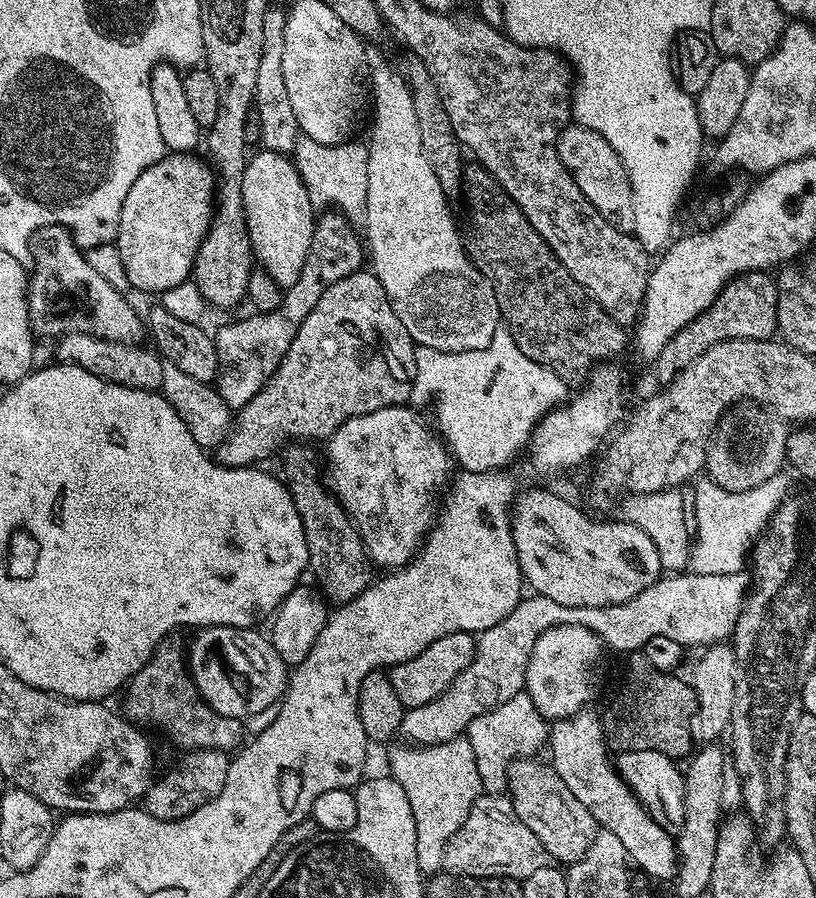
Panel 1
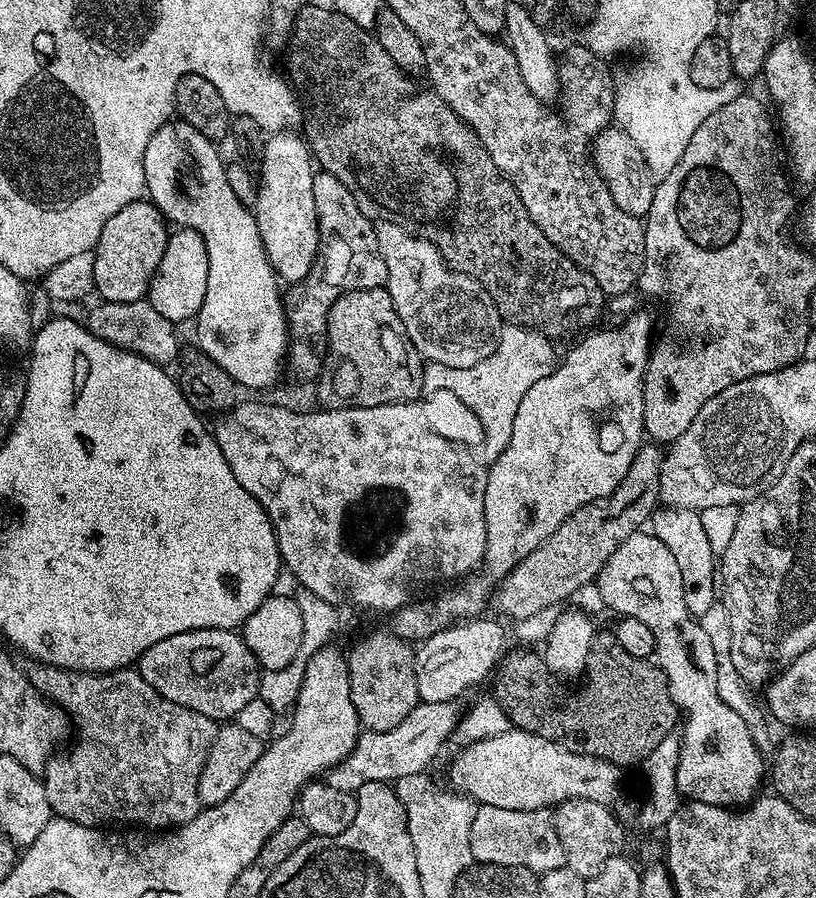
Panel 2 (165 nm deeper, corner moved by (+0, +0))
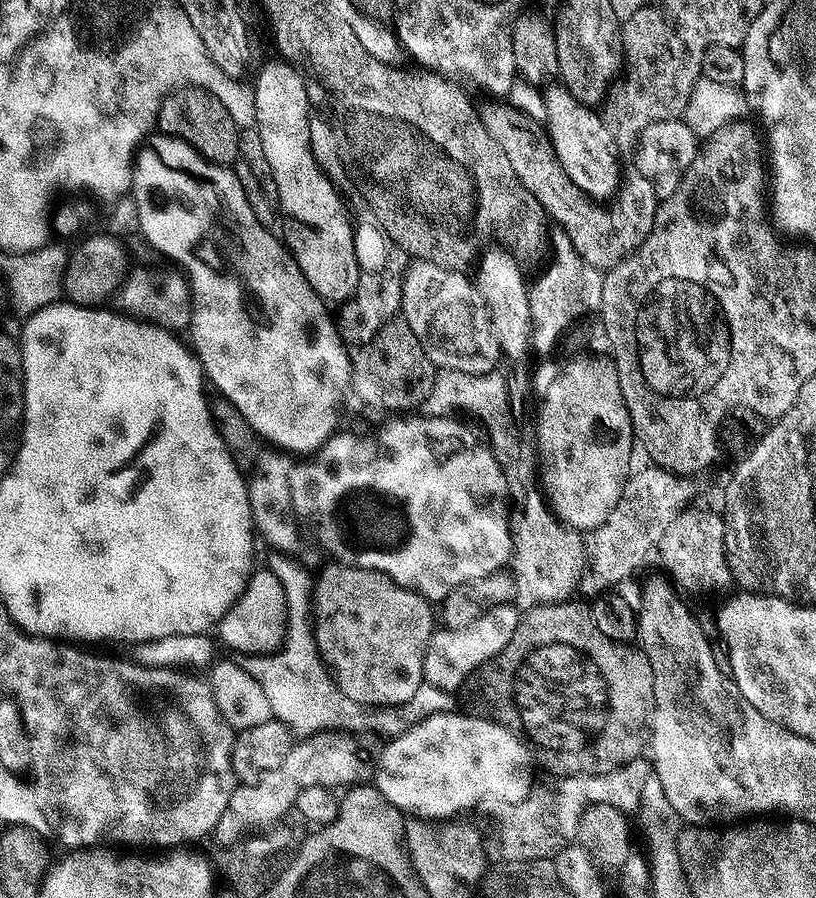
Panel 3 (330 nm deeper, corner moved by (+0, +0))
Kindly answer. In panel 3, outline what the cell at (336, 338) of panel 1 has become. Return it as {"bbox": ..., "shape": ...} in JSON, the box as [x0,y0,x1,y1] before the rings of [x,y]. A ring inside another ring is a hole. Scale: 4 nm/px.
{"bbox":[351,318,437,414],"shape":[[[402,318],[389,319],[376,331],[376,336],[363,350],[352,356],[351,395],[356,395],[364,404],[372,408],[385,408],[388,414],[408,414],[419,409],[426,402],[430,390],[434,386],[437,369],[428,361],[428,355],[422,350],[418,338],[410,330],[410,326]]]}

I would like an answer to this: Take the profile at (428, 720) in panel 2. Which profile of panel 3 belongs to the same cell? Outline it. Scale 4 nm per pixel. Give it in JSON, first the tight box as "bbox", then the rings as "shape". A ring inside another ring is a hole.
{"bbox":[214,732,370,845],"shape":[[[320,732],[297,741],[286,754],[285,761],[274,770],[257,775],[255,782],[237,785],[227,809],[218,820],[214,833],[222,844],[235,845],[251,835],[258,834],[285,819],[296,805],[297,798],[307,787],[322,786],[342,790],[367,781],[370,766],[356,751],[353,737],[343,732]]]}

